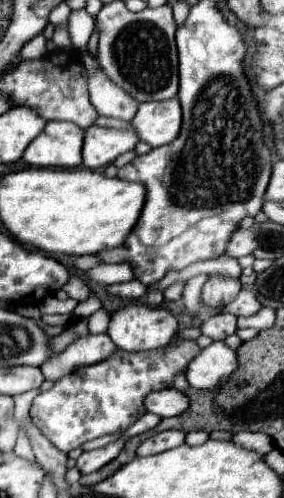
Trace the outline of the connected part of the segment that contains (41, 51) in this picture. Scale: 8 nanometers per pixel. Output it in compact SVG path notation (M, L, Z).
M38 35L38 37L34 37L34 41L24 45L20 57L24 61L34 61L34 59L46 57L46 39L44 39L44 35Z

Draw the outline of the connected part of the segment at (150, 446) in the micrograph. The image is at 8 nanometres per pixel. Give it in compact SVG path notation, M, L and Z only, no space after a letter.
M162 431L162 433L156 433L154 437L146 439L138 447L136 453L140 457L144 457L144 455L156 455L156 453L162 453L166 449L174 449L174 447L182 445L184 437L186 437L186 433L182 433L182 431Z

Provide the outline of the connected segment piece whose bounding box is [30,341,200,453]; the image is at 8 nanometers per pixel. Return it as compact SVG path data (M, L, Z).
M182 341L176 347L144 353L118 353L108 361L78 367L74 373L56 381L50 391L44 391L34 399L30 417L62 453L68 453L90 439L120 433L146 413L144 397L152 391L174 387L174 375L186 371L198 351L194 341Z

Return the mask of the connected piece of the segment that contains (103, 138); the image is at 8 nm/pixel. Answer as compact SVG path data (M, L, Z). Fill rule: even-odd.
M90 127L84 137L84 167L100 169L112 163L118 155L136 149L140 137L132 127L112 129L112 127Z

